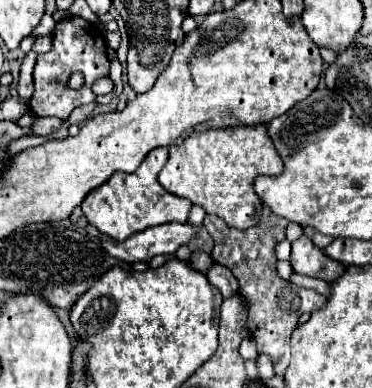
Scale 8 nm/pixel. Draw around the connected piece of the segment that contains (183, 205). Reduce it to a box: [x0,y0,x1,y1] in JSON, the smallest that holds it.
[82,147,192,241]

